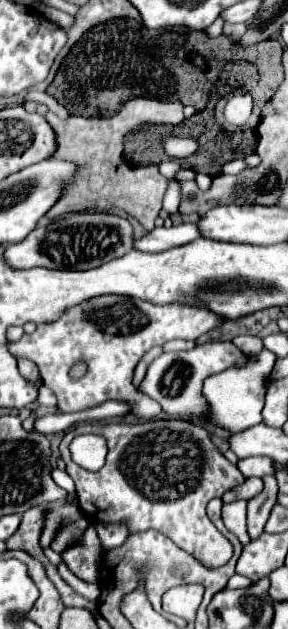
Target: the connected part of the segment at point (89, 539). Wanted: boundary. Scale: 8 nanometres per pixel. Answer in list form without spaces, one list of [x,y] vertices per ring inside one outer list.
[[[93,525],[83,533],[83,541],[63,553],[63,561],[79,579],[87,583],[99,583],[101,567],[101,541]]]

